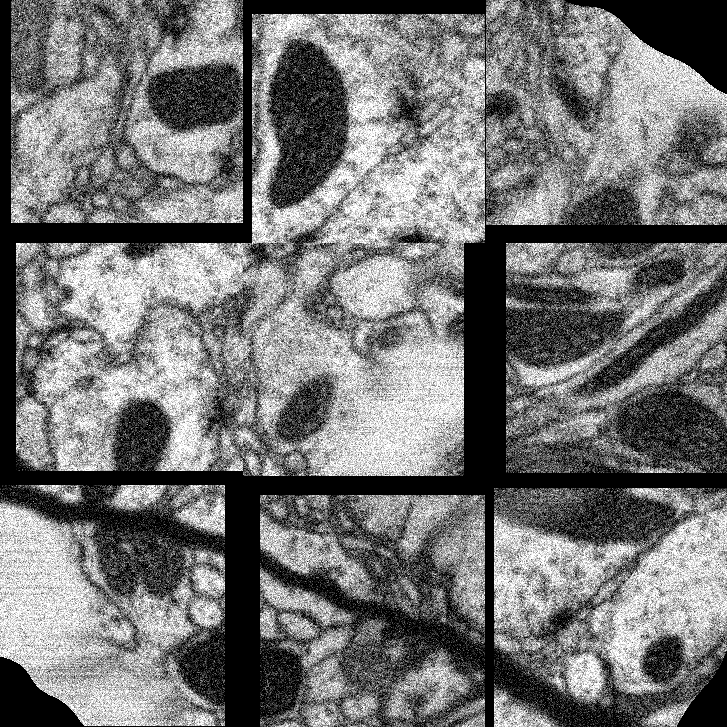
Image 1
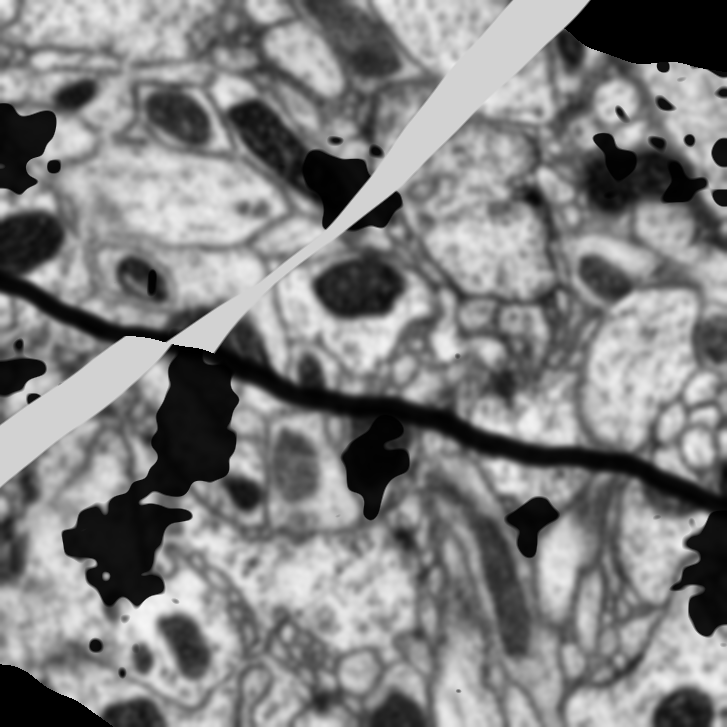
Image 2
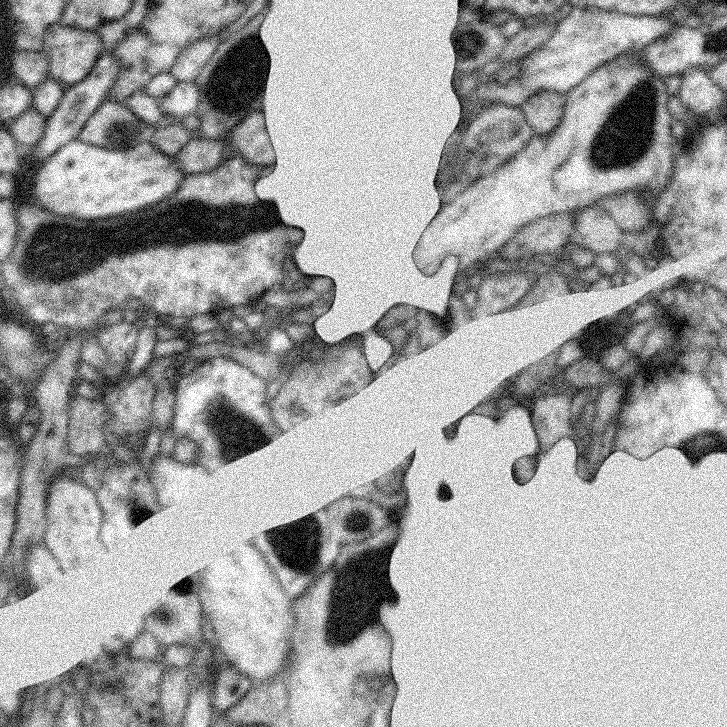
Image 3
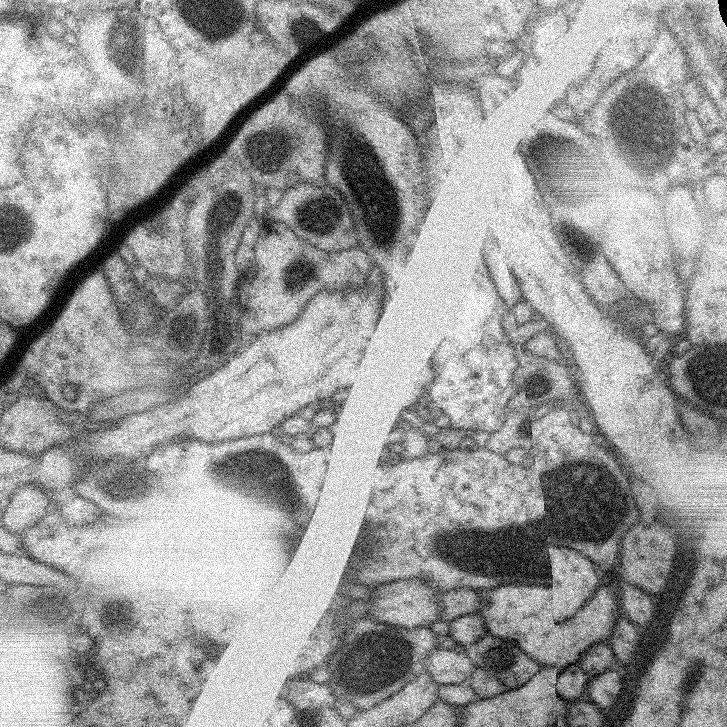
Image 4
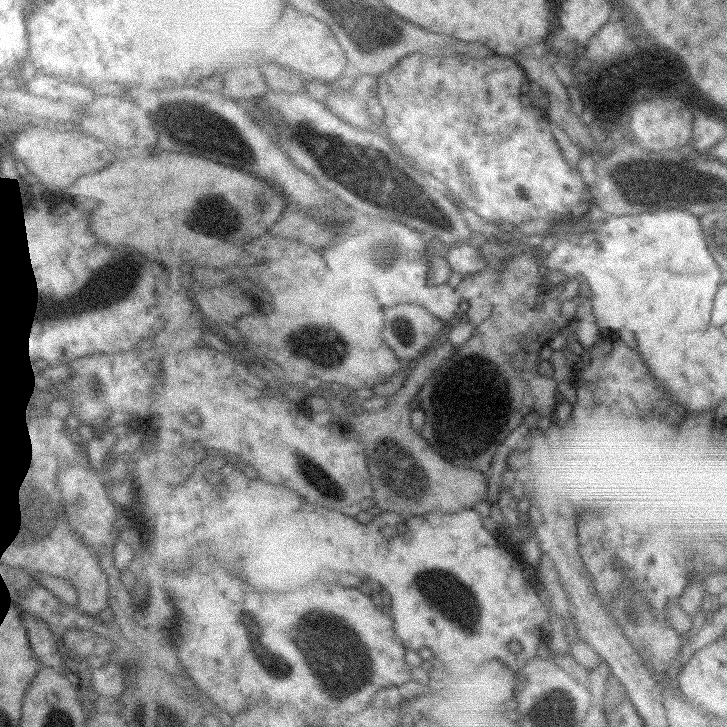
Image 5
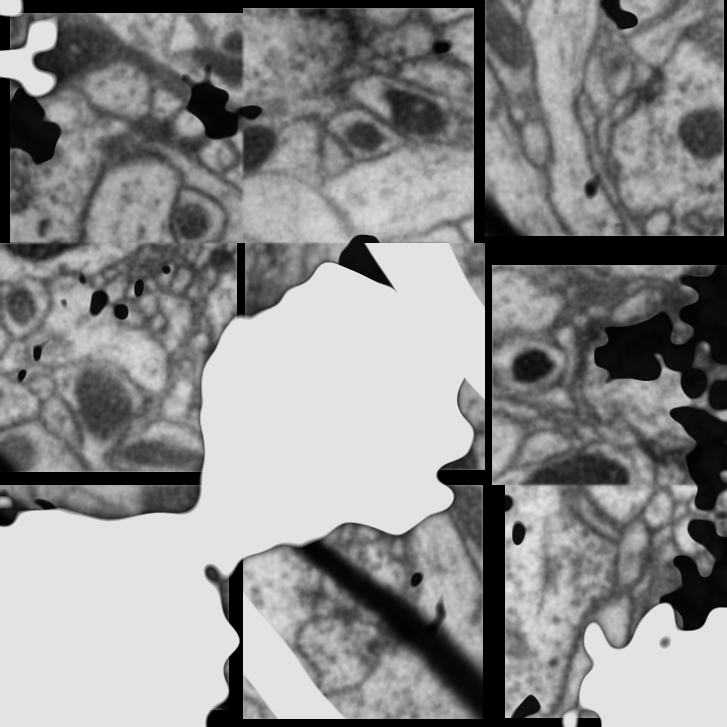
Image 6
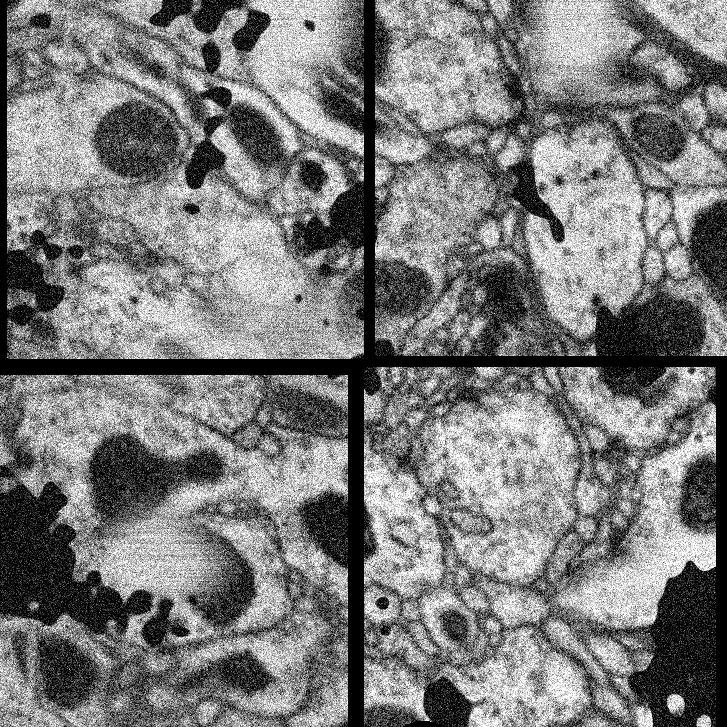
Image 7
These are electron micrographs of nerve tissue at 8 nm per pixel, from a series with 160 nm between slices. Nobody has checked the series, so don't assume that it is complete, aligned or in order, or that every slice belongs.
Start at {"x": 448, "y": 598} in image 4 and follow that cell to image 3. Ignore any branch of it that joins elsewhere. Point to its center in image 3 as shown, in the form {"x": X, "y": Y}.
{"x": 198, "y": 154}

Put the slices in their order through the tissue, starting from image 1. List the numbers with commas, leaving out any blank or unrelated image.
1, 7, 5, 2, 6, 3, 4

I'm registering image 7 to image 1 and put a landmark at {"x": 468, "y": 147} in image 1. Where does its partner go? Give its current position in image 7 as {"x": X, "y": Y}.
{"x": 110, "y": 314}

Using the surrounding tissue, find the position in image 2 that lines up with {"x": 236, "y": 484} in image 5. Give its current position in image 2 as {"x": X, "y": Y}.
{"x": 138, "y": 455}

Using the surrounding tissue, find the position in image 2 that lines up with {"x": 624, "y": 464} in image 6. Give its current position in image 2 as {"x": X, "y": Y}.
{"x": 417, "y": 270}

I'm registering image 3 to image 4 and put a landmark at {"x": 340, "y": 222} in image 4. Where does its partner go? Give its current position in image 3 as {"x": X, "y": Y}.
{"x": 334, "y": 541}

